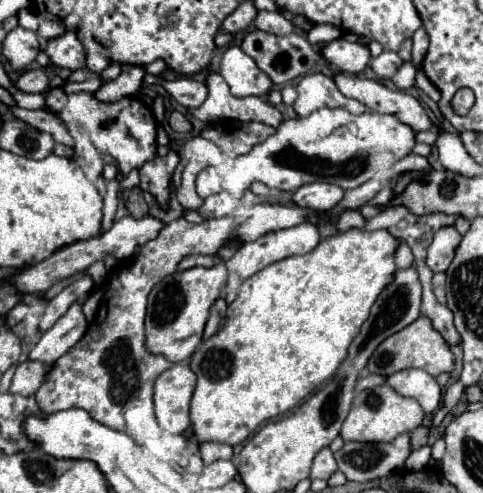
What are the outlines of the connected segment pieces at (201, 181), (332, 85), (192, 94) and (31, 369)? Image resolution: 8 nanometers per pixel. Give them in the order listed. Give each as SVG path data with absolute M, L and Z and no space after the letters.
M206 168L206 170L202 170L198 174L198 178L196 178L196 192L198 192L200 198L208 198L208 196L212 196L212 194L216 194L220 190L222 190L220 188L220 176L216 174L214 168Z
M308 74L296 84L298 98L294 102L294 110L298 116L308 116L318 108L344 108L352 114L366 112L366 106L354 98L346 98L336 82L324 74Z
M146 74L143 83L146 85L160 84L166 88L166 92L180 102L186 108L196 108L204 102L204 98L208 96L208 90L204 86L204 82L196 80L196 78L176 78L176 80L164 80L160 76Z
M26 360L24 364L18 364L10 386L10 394L22 394L26 398L34 396L50 370L52 370L52 364L34 362L34 360Z

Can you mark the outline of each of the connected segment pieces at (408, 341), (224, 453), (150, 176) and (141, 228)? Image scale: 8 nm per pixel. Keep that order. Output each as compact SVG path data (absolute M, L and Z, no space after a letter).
M420 316L416 322L412 322L410 326L406 326L404 330L388 336L372 354L370 362L368 362L368 370L374 374L394 374L398 370L406 370L406 368L422 368L428 374L432 374L434 378L444 374L444 372L452 372L454 370L454 354L450 350L450 346L444 342L442 334L438 330L434 330L432 322L426 316Z
M200 442L198 444L200 458L204 464L212 464L214 460L230 460L232 458L232 448L228 444L218 444L218 442Z
M170 150L168 156L164 158L156 156L140 168L140 188L150 192L164 210L168 208L170 178L172 178L172 170L176 168L176 162L180 162L180 158L174 150Z
M124 216L122 220L114 222L112 228L108 232L102 232L90 240L80 240L80 242L74 242L58 252L54 252L50 258L30 266L28 270L12 276L10 280L16 284L16 288L22 292L22 294L34 294L34 292L46 292L48 288L52 288L56 282L60 280L66 280L78 272L84 272L90 264L98 262L98 260L104 260L106 256L116 256L120 260L124 258L130 258L134 248L136 246L144 246L148 240L156 238L156 234L160 232L162 228L162 222L152 218L152 216L144 216L144 218L132 218L132 216Z

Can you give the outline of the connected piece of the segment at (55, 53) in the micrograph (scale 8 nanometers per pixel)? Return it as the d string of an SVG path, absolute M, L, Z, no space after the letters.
M66 30L62 36L48 40L48 46L44 50L52 64L68 70L84 68L84 56L82 56L82 44L76 38L72 30Z

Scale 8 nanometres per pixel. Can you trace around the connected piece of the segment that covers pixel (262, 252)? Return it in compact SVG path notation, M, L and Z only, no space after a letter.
M298 224L294 228L284 228L284 230L276 230L276 232L268 232L266 236L260 236L258 240L254 242L246 242L242 244L242 248L236 250L236 254L226 262L228 266L228 272L230 272L230 278L228 278L228 288L226 288L226 296L232 294L232 288L236 286L236 280L246 280L250 278L252 274L260 272L262 268L266 268L268 264L272 262L278 262L282 258L288 258L288 256L296 256L296 254L308 254L310 250L316 248L316 244L320 242L320 236L318 236L318 228L314 224Z

